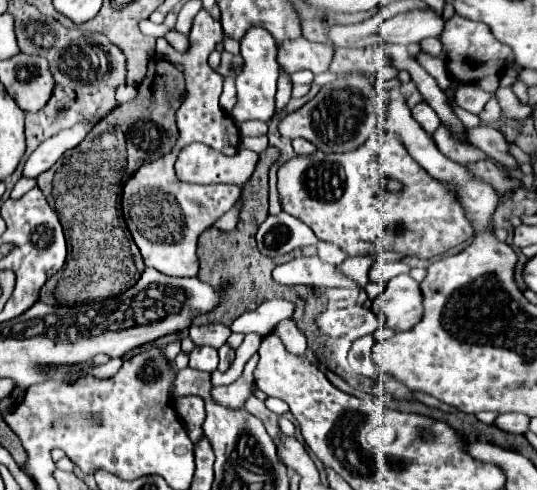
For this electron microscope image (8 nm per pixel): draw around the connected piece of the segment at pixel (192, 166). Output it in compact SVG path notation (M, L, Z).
M192 143L186 149L182 149L176 161L176 173L182 181L188 183L222 181L244 187L256 163L258 163L258 155L254 151L240 149L234 157L226 157L210 149L208 145Z

